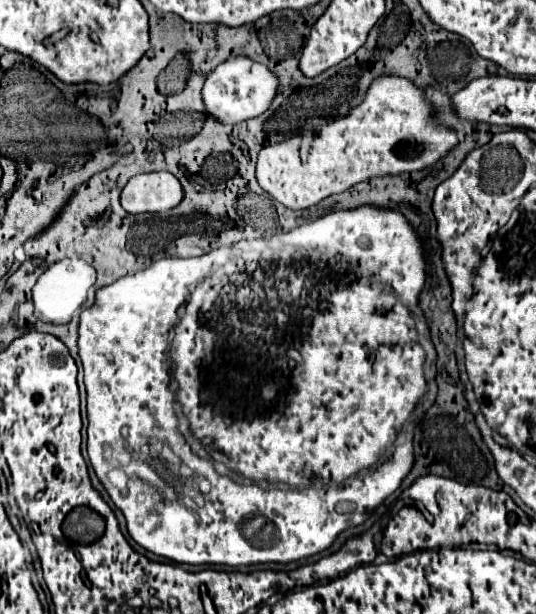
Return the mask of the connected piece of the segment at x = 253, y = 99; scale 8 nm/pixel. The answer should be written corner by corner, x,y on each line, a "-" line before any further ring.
231,57
207,77
203,87
203,103
207,107
207,115
215,117
217,121
239,123
261,115
271,105
275,93
277,93
277,79
265,65
255,63
247,57

